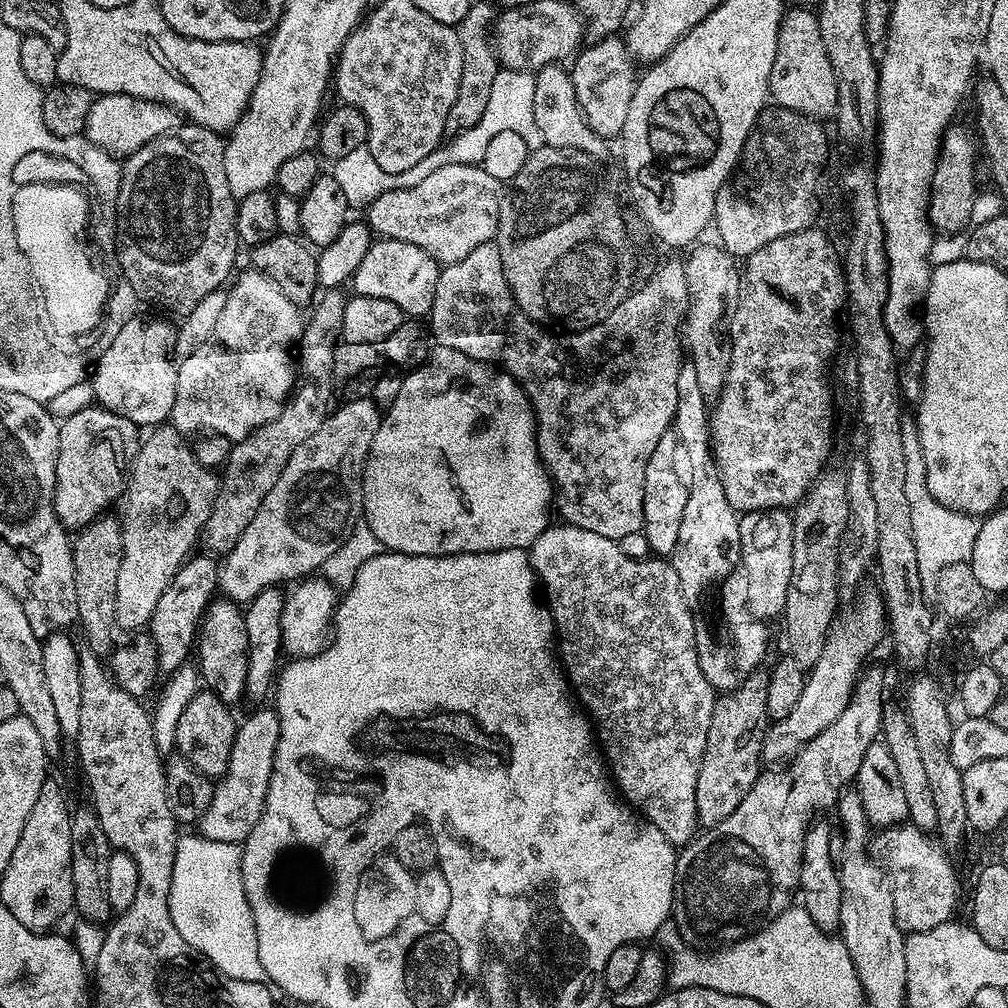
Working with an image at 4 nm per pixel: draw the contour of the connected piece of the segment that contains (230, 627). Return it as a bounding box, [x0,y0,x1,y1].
[198,598,248,705]

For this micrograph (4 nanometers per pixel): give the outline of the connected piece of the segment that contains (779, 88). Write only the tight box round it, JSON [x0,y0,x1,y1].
[769,7,838,122]

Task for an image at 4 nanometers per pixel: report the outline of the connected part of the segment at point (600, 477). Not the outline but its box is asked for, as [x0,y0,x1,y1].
[430,240,688,542]

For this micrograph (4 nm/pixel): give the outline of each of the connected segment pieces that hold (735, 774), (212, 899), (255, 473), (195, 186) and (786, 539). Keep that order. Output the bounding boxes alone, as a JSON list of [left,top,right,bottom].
[[694,670,770,829],[168,834,268,984],[202,290,348,554],[116,122,241,318],[718,508,794,625]]

